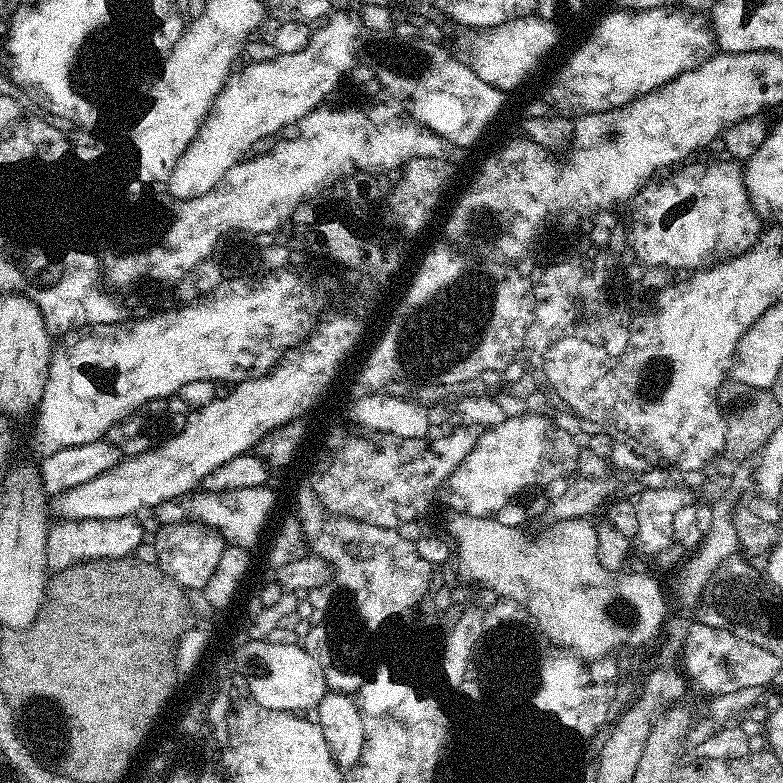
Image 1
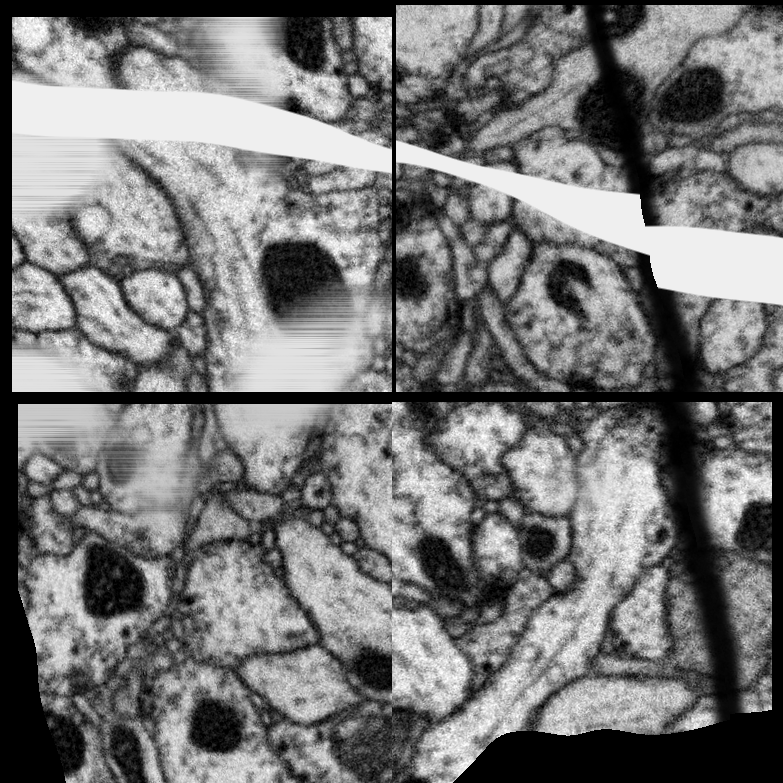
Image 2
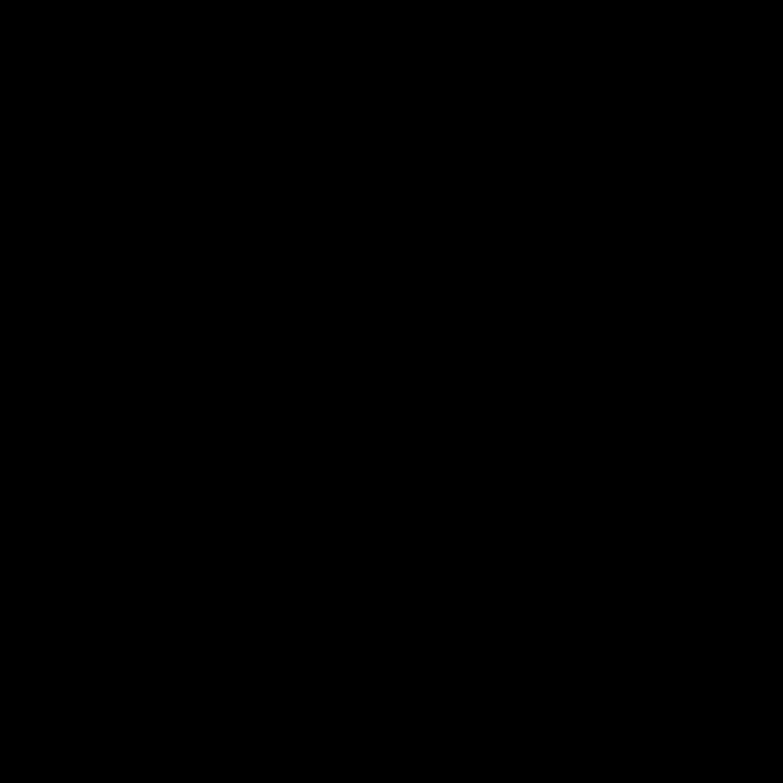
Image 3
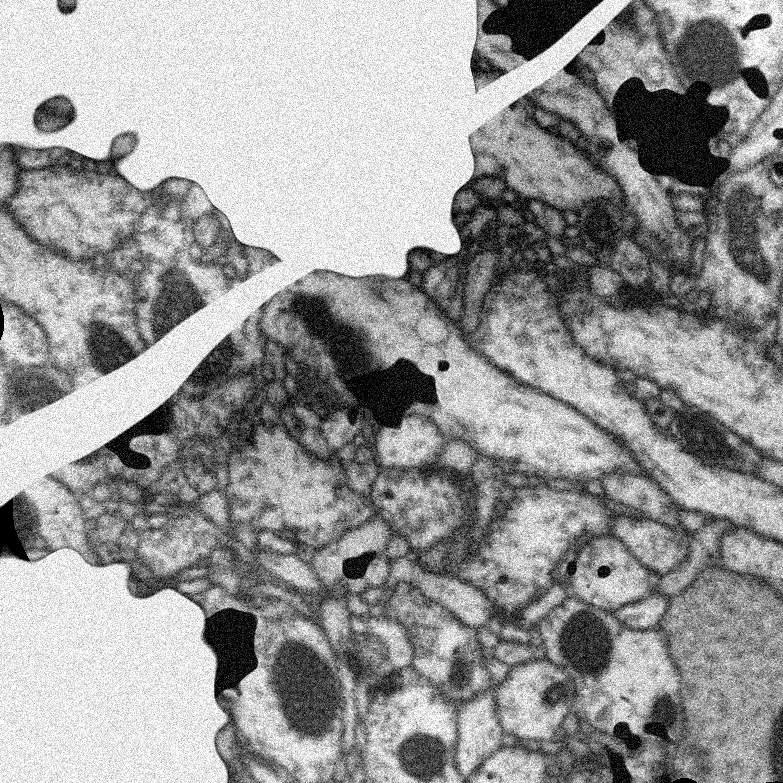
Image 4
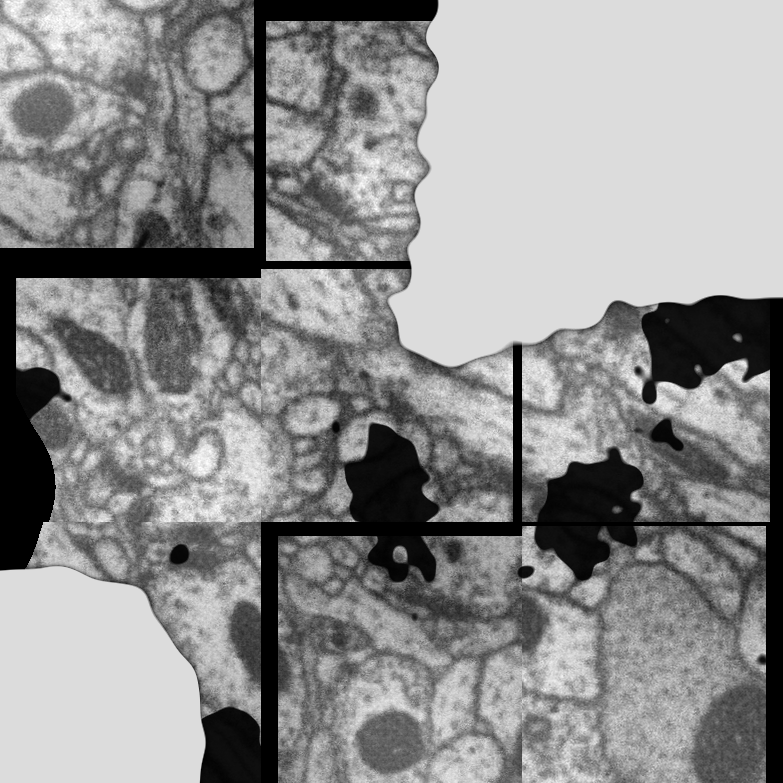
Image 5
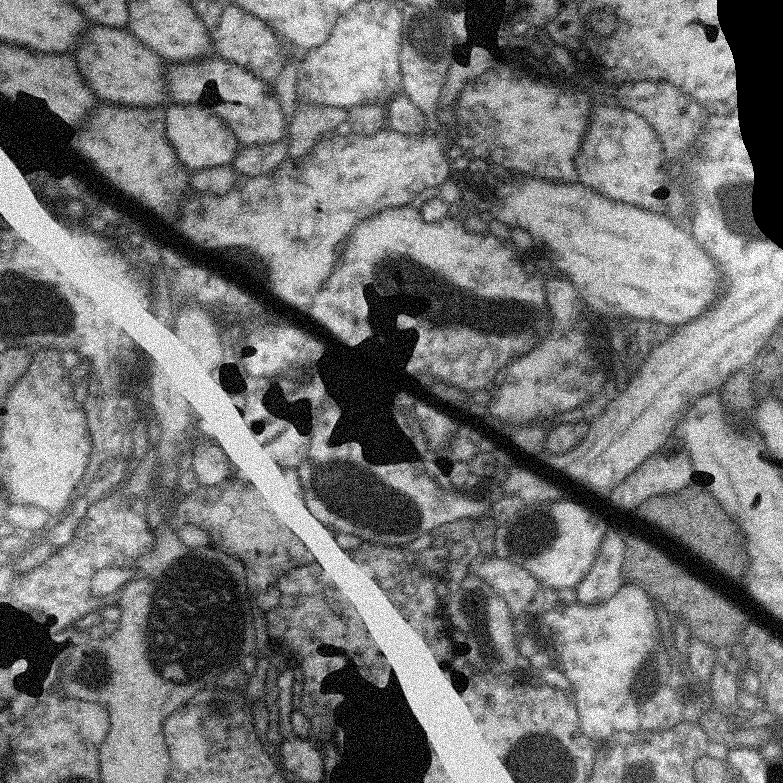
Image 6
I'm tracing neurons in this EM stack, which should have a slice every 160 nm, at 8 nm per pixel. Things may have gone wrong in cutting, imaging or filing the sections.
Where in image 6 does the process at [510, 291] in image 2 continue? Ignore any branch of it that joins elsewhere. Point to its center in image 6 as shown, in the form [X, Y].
[290, 450]

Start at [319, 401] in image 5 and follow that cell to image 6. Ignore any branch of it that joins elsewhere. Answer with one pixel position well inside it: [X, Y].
[210, 463]

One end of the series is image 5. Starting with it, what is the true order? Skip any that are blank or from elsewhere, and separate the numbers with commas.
5, 4, 1, 2, 6

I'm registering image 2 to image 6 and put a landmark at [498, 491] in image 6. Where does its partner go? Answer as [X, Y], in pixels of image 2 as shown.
[627, 440]

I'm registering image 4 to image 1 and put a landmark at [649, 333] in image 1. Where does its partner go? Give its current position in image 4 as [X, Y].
[130, 331]

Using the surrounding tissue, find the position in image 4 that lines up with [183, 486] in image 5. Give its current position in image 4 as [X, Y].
[212, 496]

